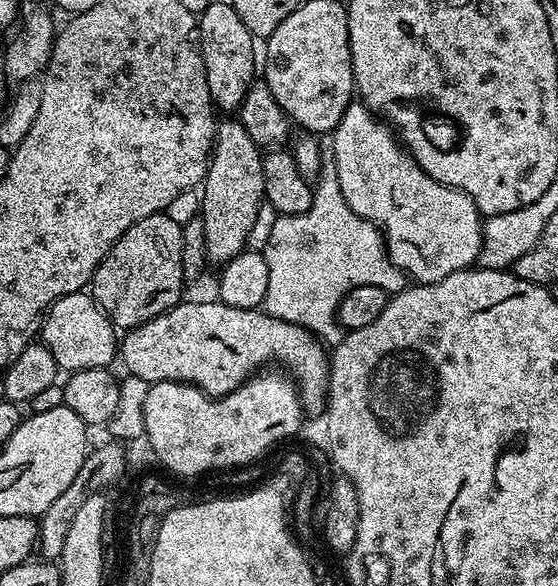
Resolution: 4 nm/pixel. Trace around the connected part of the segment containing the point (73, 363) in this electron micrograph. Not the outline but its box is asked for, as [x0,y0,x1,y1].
[39,291,118,373]

